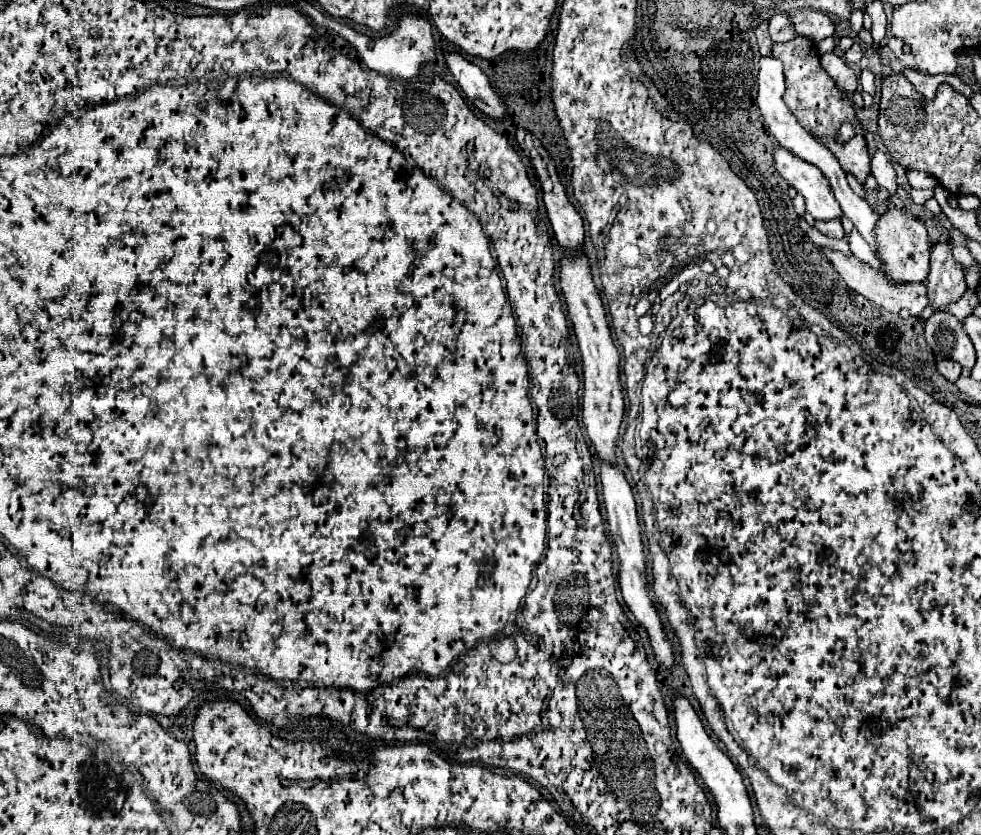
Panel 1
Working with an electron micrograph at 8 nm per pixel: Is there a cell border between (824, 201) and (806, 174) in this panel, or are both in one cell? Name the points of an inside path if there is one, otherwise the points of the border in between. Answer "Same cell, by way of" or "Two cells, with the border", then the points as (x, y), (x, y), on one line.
Same cell, by way of (814, 190)

